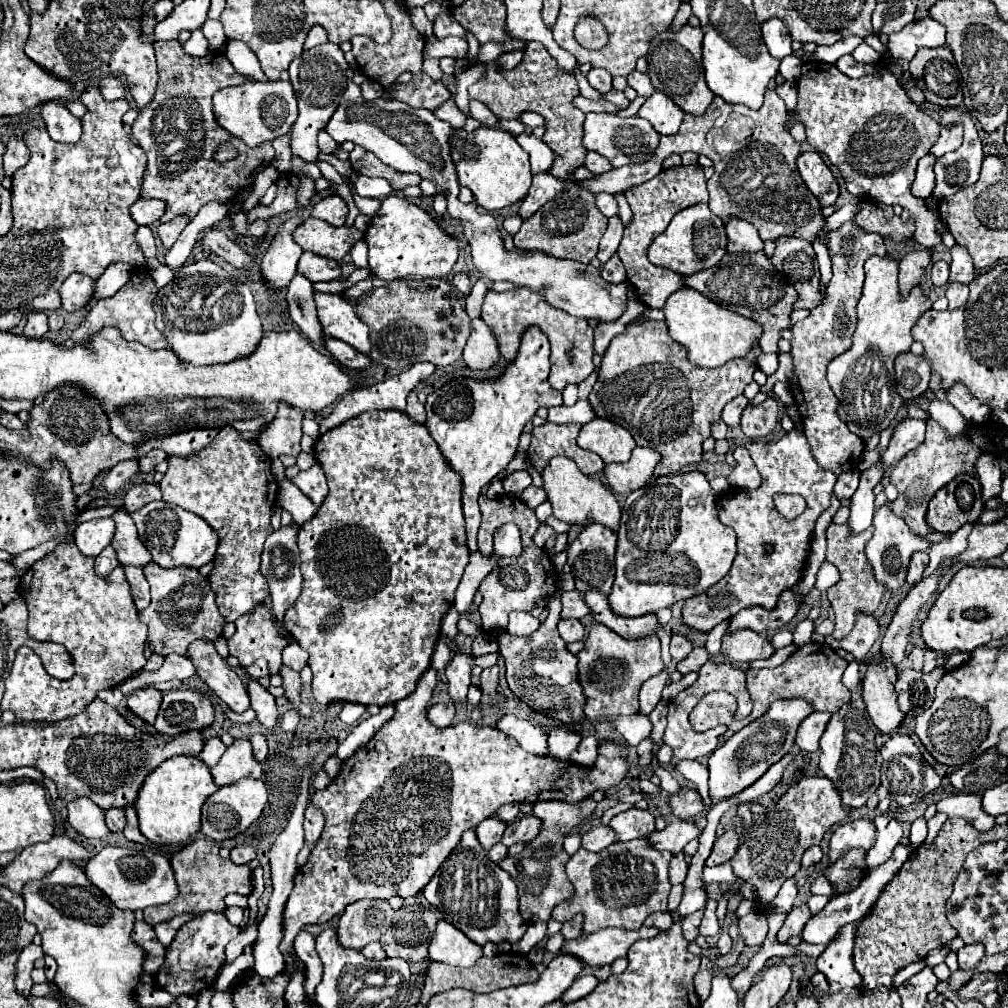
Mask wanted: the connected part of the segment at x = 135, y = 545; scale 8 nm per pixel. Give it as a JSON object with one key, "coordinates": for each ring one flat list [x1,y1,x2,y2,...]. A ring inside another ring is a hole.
{"coordinates":[[119,511,113,515,113,521,117,525,117,531,115,531,111,545,117,551,119,563,145,567,151,561,151,553,147,551,147,547,143,547,133,519,129,515,125,515,123,511]]}

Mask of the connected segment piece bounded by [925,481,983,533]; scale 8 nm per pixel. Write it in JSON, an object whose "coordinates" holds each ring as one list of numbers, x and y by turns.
{"coordinates":[[957,481,949,483,941,491,937,491,937,495,929,501,929,509,927,509,925,519,927,519,927,525,933,531,939,531,939,533,955,533,961,525,975,523,977,521,977,517,981,513,981,507,983,507,981,495,977,497,979,503,975,503,971,507,971,511,963,511,959,507,959,503,957,503,955,489,957,489]]}

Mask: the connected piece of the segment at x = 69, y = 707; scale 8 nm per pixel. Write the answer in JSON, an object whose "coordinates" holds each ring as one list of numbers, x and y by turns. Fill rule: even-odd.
{"coordinates":[[75,543,57,545,51,553,47,553,31,567,31,579,29,579,29,571,25,573,25,577,21,577,19,593,25,599,29,609,29,635,37,641,57,641,65,645,75,665,75,675,67,681,61,681,51,677,43,669,41,659,29,647,21,647,17,651,11,675,5,681,5,695,1,701,1,709,3,711,13,709,19,723,53,723,53,721,73,717,81,713,97,697,99,691,117,687,133,673,143,669,147,661,143,655,147,627,137,619,137,609,131,599,129,583,125,581,125,573,121,565,115,567,115,571,105,579,95,575,93,559,83,555]]}

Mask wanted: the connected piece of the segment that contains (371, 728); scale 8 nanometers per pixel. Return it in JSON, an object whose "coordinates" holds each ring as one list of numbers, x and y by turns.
{"coordinates":[[385,705,385,707,381,707,379,715,373,715,373,717,369,717,369,719,361,721,361,723,351,731,351,735,339,745,339,749,337,749,339,759,347,759,347,757,353,755,359,747,363,747,363,745,379,731,379,727,381,727,385,721,389,721,391,717,393,717,393,705]]}

